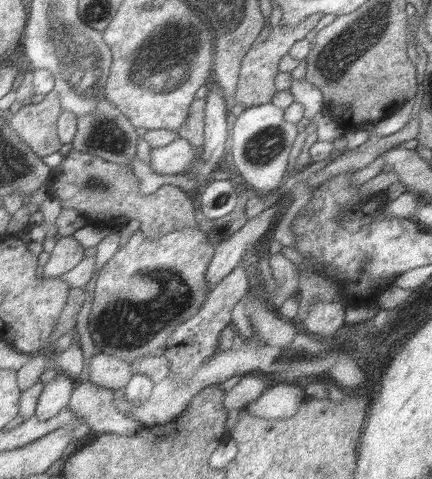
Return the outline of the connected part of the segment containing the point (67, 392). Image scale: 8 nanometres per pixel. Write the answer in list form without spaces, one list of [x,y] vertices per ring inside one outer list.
[[[59,374],[57,378],[53,378],[51,382],[45,382],[39,398],[37,398],[37,408],[33,418],[45,422],[53,416],[57,416],[71,400],[71,392],[75,384],[69,380],[67,374]]]

